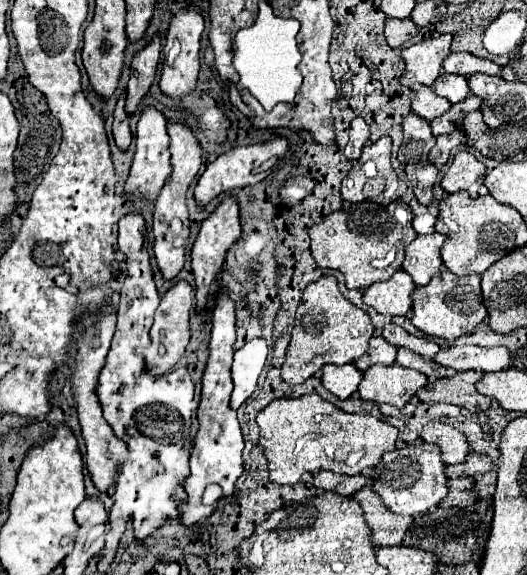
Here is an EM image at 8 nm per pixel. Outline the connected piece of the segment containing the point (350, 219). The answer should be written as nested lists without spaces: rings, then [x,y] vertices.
[[[374,202],[350,204],[344,210],[328,214],[322,222],[314,224],[308,234],[310,234],[310,240],[312,240],[310,242],[310,252],[316,260],[316,264],[320,268],[340,270],[346,278],[346,288],[350,288],[350,290],[368,288],[378,280],[388,280],[396,270],[400,270],[402,258],[404,258],[404,248],[416,238],[416,232],[412,228],[412,212],[404,202],[392,202],[388,206],[378,206]]]

